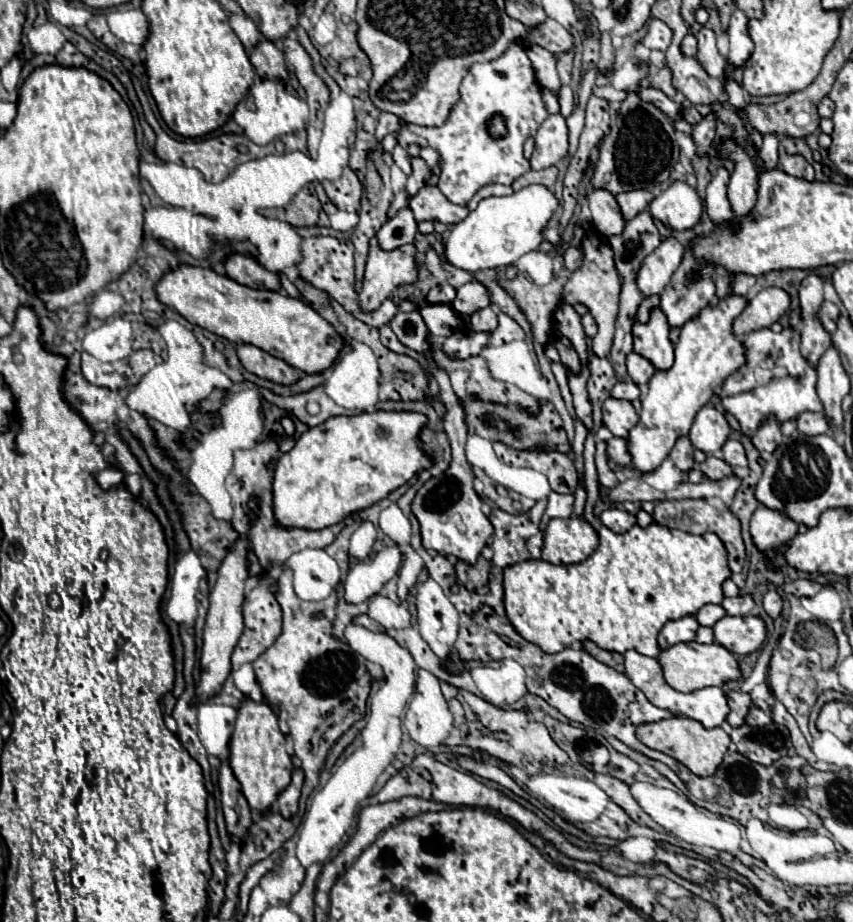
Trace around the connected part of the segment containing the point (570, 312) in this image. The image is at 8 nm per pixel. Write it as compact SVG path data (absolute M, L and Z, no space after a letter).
M563 302L557 312L555 312L555 322L557 322L557 330L567 336L573 344L573 348L579 352L581 362L587 362L587 344L585 344L585 332L581 326L581 316L575 312L573 304Z

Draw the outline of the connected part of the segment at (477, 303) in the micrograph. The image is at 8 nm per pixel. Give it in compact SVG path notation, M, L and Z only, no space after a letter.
M471 280L461 288L457 288L457 298L451 302L455 312L459 312L461 316L469 316L481 308L487 308L489 304L491 304L491 294L477 280Z

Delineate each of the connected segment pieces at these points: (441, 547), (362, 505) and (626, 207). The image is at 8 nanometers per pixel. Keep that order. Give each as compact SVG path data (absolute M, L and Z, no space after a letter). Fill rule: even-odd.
M433 364L433 366L435 366L435 382L437 382L437 388L439 388L439 396L441 396L443 404L447 406L443 426L445 426L445 432L447 432L449 444L451 444L451 464L439 478L429 480L425 486L421 486L417 490L417 494L411 502L411 510L413 510L415 518L419 520L421 540L423 540L423 546L427 550L435 550L435 552L445 554L445 556L455 556L455 558L459 558L467 564L475 564L477 556L481 554L481 548L487 544L487 538L493 534L493 526L481 510L483 502L477 496L477 492L473 490L473 478L475 476L471 472L471 466L469 466L467 458L465 458L465 452L463 452L465 438L467 438L467 428L465 428L465 422L463 422L465 412L457 404L457 394L453 392L453 388L449 384L449 376L445 374L445 370L437 368L437 364ZM423 512L433 512L437 516L441 516L441 514L461 514L461 518L467 526L467 532L465 534L445 534L445 522L437 522L439 518L423 518L425 516Z
M379 410L379 412L373 412L373 414L365 414L363 412L363 414L357 414L357 416L333 416L327 422L323 422L321 426L313 426L307 432L303 432L301 438L295 442L295 446L287 454L281 454L279 460L275 462L275 472L273 472L273 516L275 516L275 522L281 528L287 528L287 530L291 530L291 528L323 530L327 526L333 526L333 524L341 522L341 518L345 518L345 516L349 516L353 512L365 510L371 504L383 500L385 496L389 496L389 492L393 492L395 488L403 486L417 472L421 472L421 470L431 466L431 460L425 456L425 452L421 448L421 442L419 442L419 432L421 432L425 422L427 422L427 418L423 414L417 414L417 412L383 412L383 410Z
M631 190L617 194L617 204L621 206L623 218L635 218L639 212L643 212L649 202L653 200L653 194L649 190Z

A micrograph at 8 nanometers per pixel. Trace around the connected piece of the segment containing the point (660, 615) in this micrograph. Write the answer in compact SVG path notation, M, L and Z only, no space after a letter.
M649 524L647 528L641 528L641 526L633 526L631 530L623 532L623 534L615 534L611 532L609 528L601 526L599 530L599 546L597 550L583 562L579 564L571 564L571 566L555 566L551 562L545 562L545 560L523 560L523 562L517 562L513 566L507 566L505 568L505 610L507 610L507 616L513 624L513 628L529 642L537 644L543 652L561 652L561 644L563 646L571 646L571 642L575 640L593 640L599 648L603 650L609 650L609 652L619 652L619 654L625 654L627 650L637 650L639 654L645 654L645 656L657 656L659 654L659 646L657 646L657 634L659 630L663 628L663 624L667 620L675 620L675 618L681 618L681 616L687 616L687 614L695 614L703 604L721 604L723 600L723 590L721 590L721 584L731 578L731 572L727 568L727 552L725 552L725 546L721 544L721 540L707 532L707 534L699 534L699 536L693 536L689 532L683 532L683 530L669 530L665 526L659 526L659 524Z

